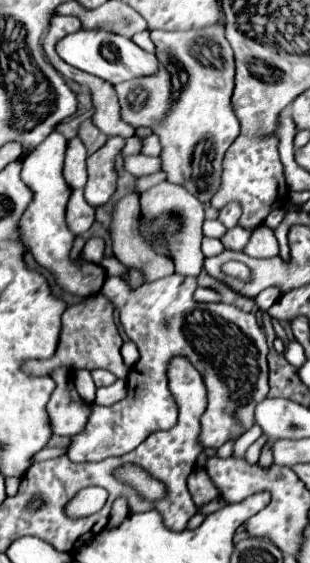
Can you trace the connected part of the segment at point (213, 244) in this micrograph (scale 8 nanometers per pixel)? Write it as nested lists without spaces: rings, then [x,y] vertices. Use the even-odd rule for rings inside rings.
[[[204,238],[202,240],[202,252],[204,256],[214,256],[214,254],[220,254],[224,250],[222,242],[216,240],[216,238]]]

